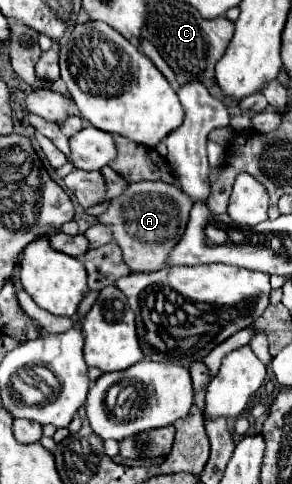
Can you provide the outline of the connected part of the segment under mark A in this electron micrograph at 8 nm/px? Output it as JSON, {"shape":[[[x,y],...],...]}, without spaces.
{"shape":[[[146,181],[132,183],[124,195],[114,197],[108,211],[98,215],[98,219],[112,225],[114,241],[120,245],[124,261],[132,271],[160,271],[162,267],[168,267],[166,257],[186,231],[190,209],[192,201],[180,187],[164,181]]]}

